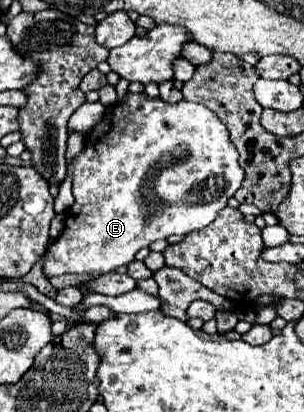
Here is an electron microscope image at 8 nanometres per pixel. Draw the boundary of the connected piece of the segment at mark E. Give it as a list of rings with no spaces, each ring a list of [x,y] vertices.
[[[126,93],[118,103],[114,103],[112,107],[108,107],[102,115],[102,119],[84,135],[84,147],[80,151],[80,155],[76,155],[72,159],[72,195],[74,195],[74,205],[68,209],[66,213],[66,223],[64,223],[64,233],[52,243],[48,257],[44,262],[42,271],[45,277],[51,278],[61,276],[64,273],[76,273],[76,275],[90,275],[90,277],[100,277],[106,273],[116,271],[118,267],[128,265],[130,261],[134,261],[134,255],[148,247],[150,243],[158,241],[158,239],[166,239],[170,235],[186,235],[190,231],[198,231],[206,225],[210,225],[218,211],[224,209],[228,205],[228,199],[236,193],[236,189],[240,187],[244,179],[244,171],[238,165],[238,151],[236,147],[230,143],[228,137],[228,129],[226,125],[222,125],[222,121],[218,121],[218,117],[202,103],[192,103],[192,101],[178,101],[178,103],[166,103],[162,97],[150,99],[146,97],[146,93]]]

